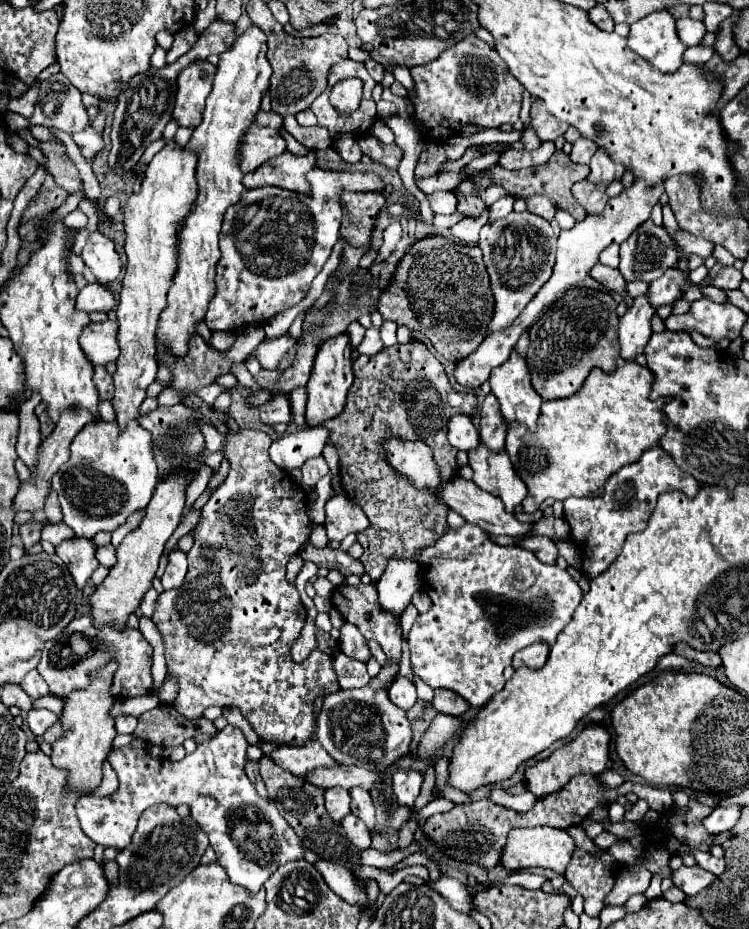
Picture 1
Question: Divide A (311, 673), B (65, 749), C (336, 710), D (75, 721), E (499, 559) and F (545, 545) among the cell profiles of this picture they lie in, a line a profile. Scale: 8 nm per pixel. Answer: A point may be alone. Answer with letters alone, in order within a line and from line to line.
A
B D
C
E
F

